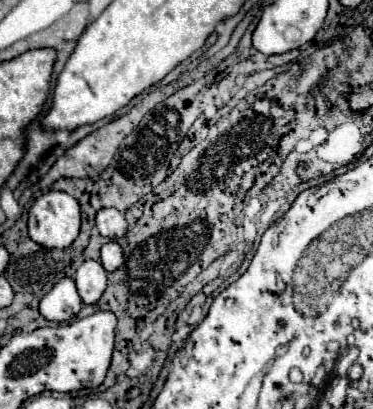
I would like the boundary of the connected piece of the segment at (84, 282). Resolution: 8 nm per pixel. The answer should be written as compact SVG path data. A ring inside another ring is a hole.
M85 260L73 276L85 304L95 304L107 288L107 272L97 260Z

